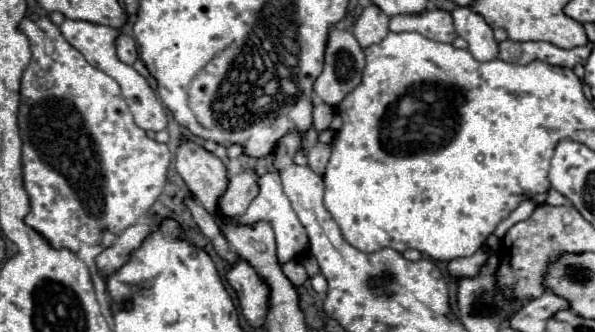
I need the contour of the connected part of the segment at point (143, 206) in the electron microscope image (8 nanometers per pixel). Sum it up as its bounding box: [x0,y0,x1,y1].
[18,16,170,254]

